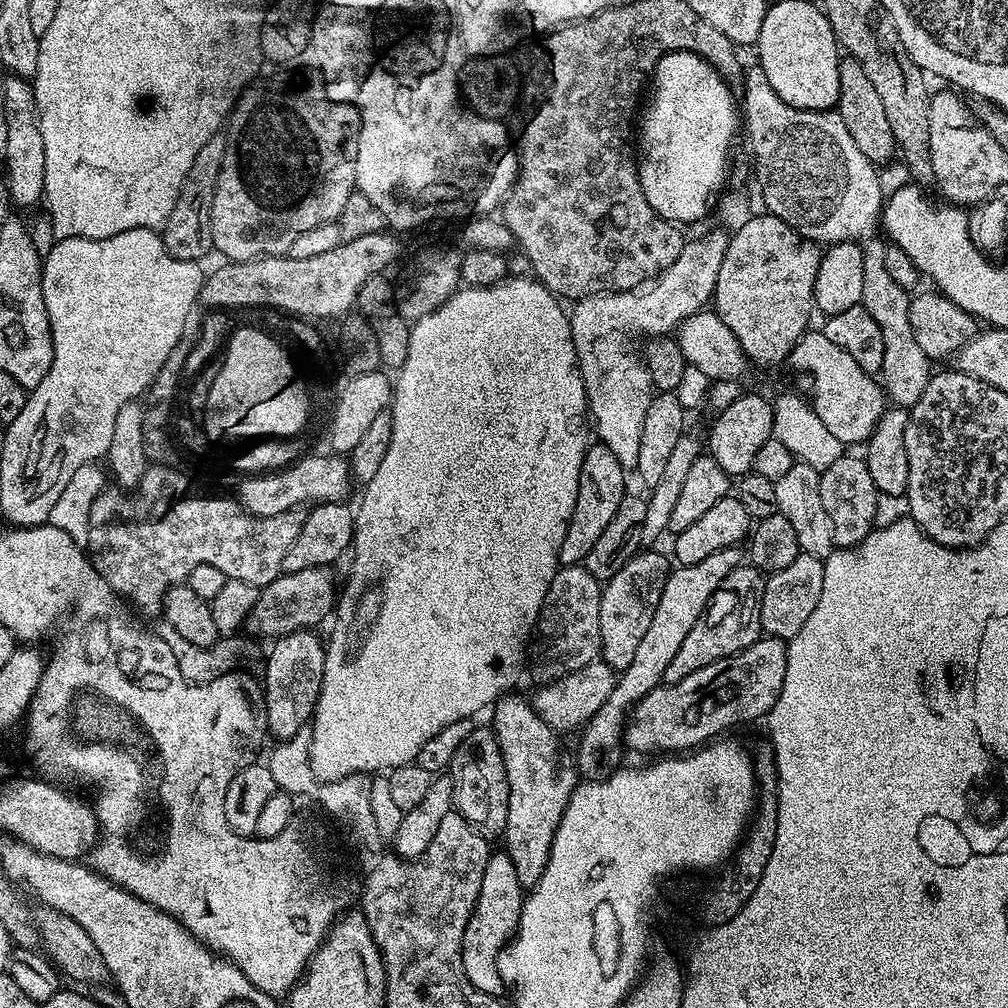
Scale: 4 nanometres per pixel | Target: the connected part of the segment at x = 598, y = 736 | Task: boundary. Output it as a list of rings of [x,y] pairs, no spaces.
[[[735,547],[718,550],[718,554],[702,558],[702,562],[682,564],[669,571],[666,586],[662,586],[662,598],[658,598],[658,610],[654,610],[654,618],[634,653],[634,659],[630,661],[630,666],[626,666],[624,672],[619,673],[610,698],[606,698],[606,702],[598,706],[598,714],[590,717],[579,733],[580,745],[577,746],[576,752],[574,751],[574,763],[585,781],[603,780],[617,771],[621,763],[620,748],[622,749],[626,717],[632,711],[632,706],[646,698],[650,690],[664,683],[666,669],[670,666],[674,654],[678,654],[686,634],[690,634],[690,630],[694,630],[694,626],[704,617],[712,595],[716,593],[718,586],[722,586],[722,578],[726,578],[730,570],[741,567],[741,564],[741,549]]]

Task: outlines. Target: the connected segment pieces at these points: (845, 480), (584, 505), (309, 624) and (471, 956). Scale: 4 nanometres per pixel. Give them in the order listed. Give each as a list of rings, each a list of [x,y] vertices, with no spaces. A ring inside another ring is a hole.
[[[843,454],[832,465],[821,471],[819,490],[822,506],[829,515],[836,548],[850,548],[860,544],[875,527],[874,518],[878,510],[878,499],[880,499],[880,493],[870,476],[867,461],[863,457]]]
[[[593,443],[582,458],[582,470],[578,478],[578,498],[574,502],[574,510],[570,522],[566,526],[566,538],[562,538],[560,551],[561,565],[583,565],[586,554],[598,543],[598,537],[605,532],[606,526],[614,518],[622,498],[626,495],[624,488],[626,469],[620,465],[618,458],[605,444]]]
[[[325,566],[281,572],[274,582],[260,589],[258,602],[254,602],[254,610],[248,615],[247,635],[265,636],[265,641],[271,642],[278,636],[315,629],[315,624],[324,619],[327,621],[333,615],[338,599],[338,580],[336,584],[332,571],[331,567]]]
[[[493,851],[482,873],[482,890],[478,890],[478,902],[470,914],[470,922],[466,922],[466,934],[462,934],[462,966],[466,970],[466,978],[470,978],[472,985],[482,990],[482,994],[497,998],[505,995],[506,985],[498,970],[498,958],[500,951],[516,934],[525,895],[526,890],[518,882],[518,874],[514,871],[514,864],[510,862],[507,851]]]

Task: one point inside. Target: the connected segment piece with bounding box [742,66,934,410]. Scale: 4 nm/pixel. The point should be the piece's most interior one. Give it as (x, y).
(813, 176)

